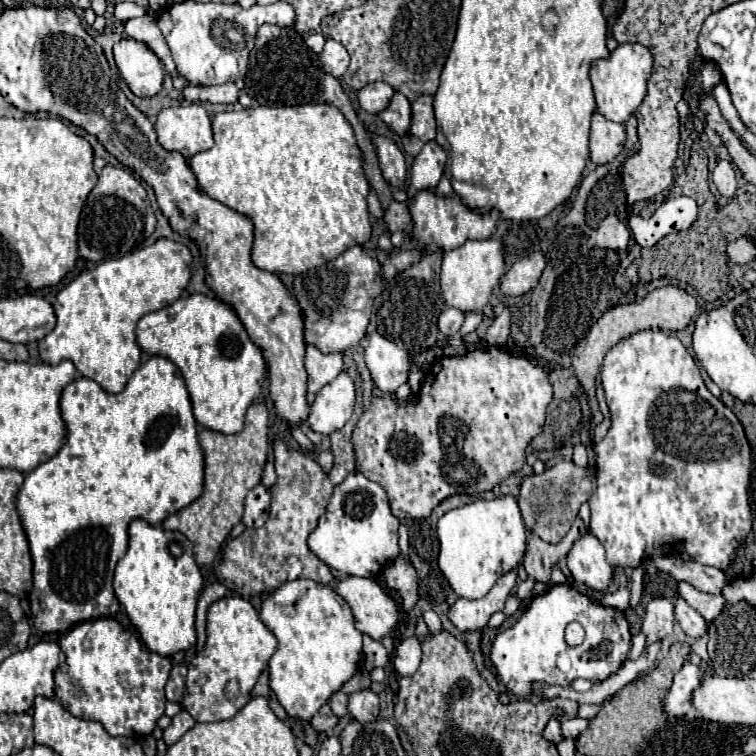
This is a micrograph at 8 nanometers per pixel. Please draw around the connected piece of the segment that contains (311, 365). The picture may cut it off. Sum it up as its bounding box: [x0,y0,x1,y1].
[305,345,343,397]

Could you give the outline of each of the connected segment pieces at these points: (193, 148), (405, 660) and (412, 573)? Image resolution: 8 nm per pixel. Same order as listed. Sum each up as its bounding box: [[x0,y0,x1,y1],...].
[[155,103,213,159],[393,637,421,677],[385,555,419,611]]

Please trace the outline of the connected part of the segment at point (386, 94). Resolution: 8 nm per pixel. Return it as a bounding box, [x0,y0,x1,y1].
[359,81,395,113]

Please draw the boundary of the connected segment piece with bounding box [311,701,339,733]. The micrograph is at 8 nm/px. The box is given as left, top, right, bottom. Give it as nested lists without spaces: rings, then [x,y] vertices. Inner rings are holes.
[[[327,701],[327,703],[321,707],[321,711],[311,719],[311,725],[313,725],[319,733],[325,733],[325,731],[333,729],[333,727],[337,725],[337,721],[339,721],[339,717],[333,715],[329,703],[330,701]]]

